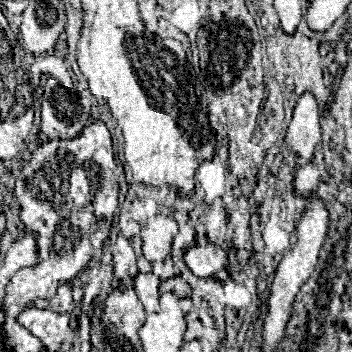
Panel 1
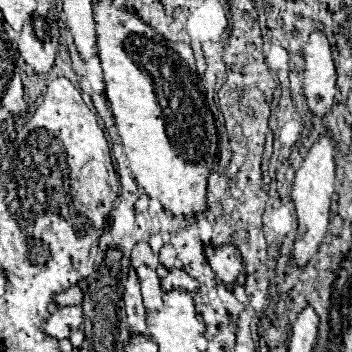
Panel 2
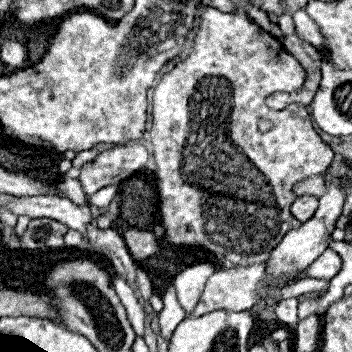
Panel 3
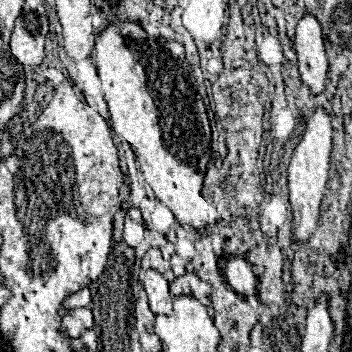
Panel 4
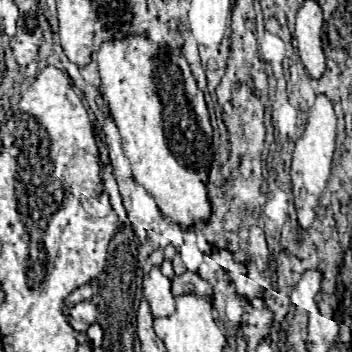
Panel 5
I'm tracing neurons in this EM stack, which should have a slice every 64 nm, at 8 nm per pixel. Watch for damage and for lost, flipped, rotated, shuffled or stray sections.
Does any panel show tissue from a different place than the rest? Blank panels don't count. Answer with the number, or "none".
3

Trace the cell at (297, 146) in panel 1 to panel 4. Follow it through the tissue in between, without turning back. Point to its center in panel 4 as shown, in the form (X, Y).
(313, 61)

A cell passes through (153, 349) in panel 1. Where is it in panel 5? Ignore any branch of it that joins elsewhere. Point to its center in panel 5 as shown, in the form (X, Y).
(194, 343)

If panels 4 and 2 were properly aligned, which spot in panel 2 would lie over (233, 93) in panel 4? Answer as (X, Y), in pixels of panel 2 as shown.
(242, 99)

